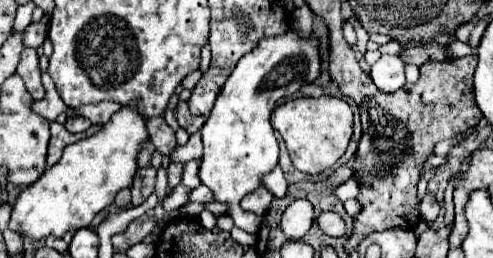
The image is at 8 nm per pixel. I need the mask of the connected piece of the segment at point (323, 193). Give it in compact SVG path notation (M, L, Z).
M340 166L340 168L338 168L332 176L328 176L326 180L292 184L292 186L288 188L288 200L290 200L290 202L292 202L294 198L306 198L306 200L310 200L310 204L314 206L314 214L316 214L316 216L318 216L320 212L324 212L324 210L338 212L338 214L344 218L348 230L352 230L352 228L354 228L354 224L352 224L354 218L350 218L350 216L346 214L342 202L336 198L336 194L332 194L332 190L334 190L338 184L346 182L350 176L352 176L352 170L350 170L348 166Z

